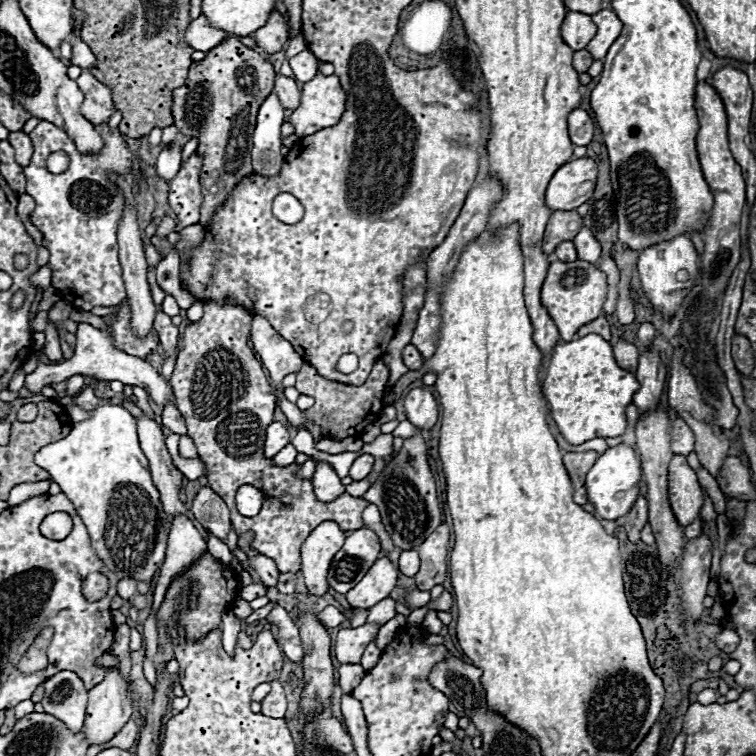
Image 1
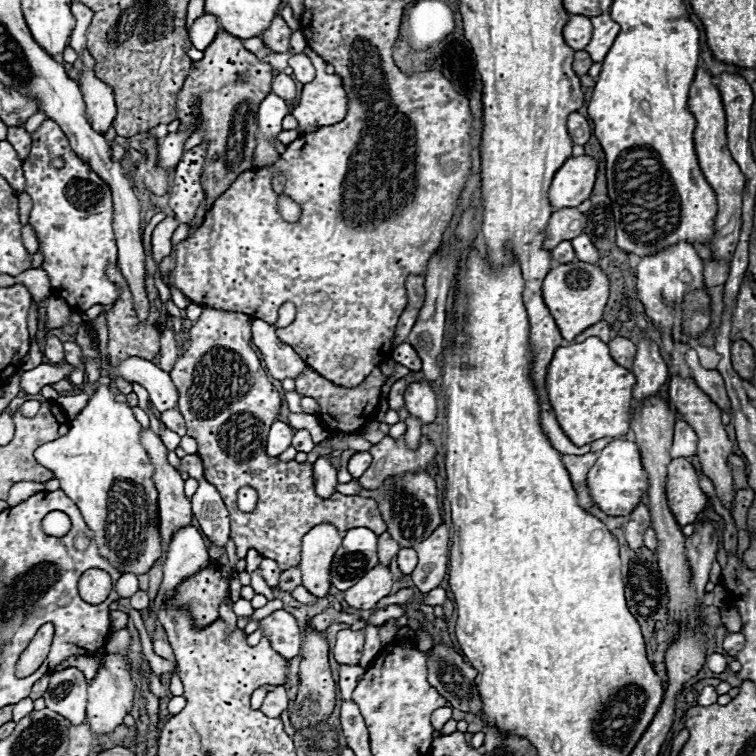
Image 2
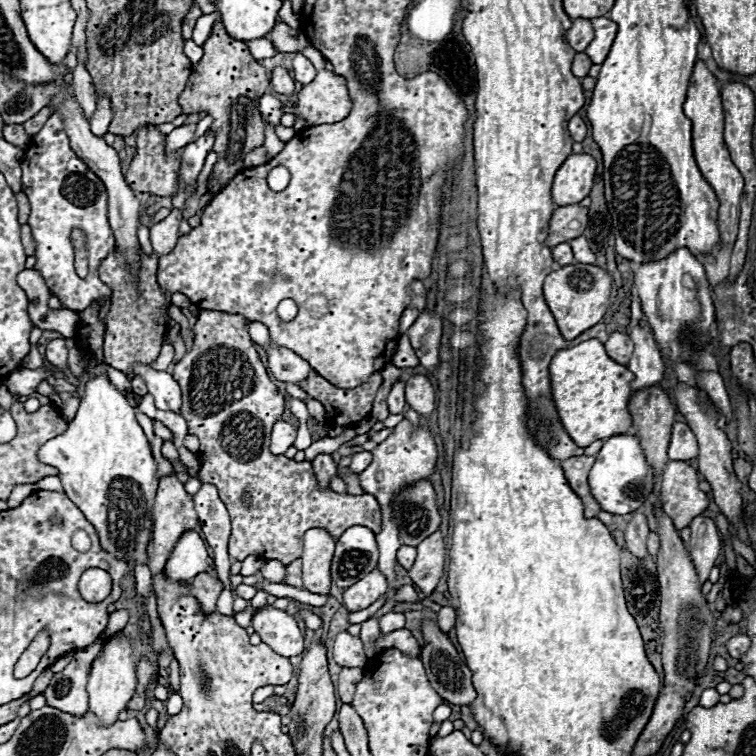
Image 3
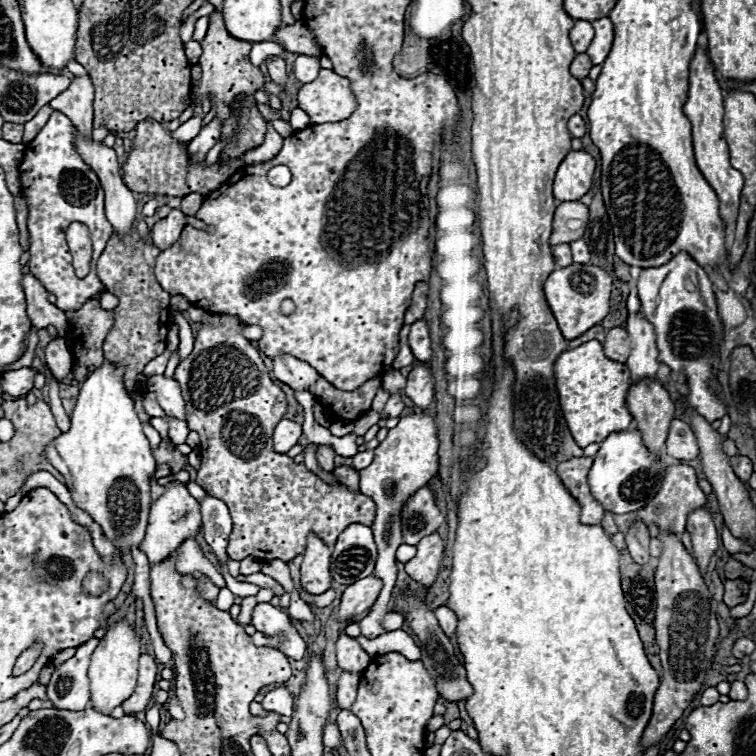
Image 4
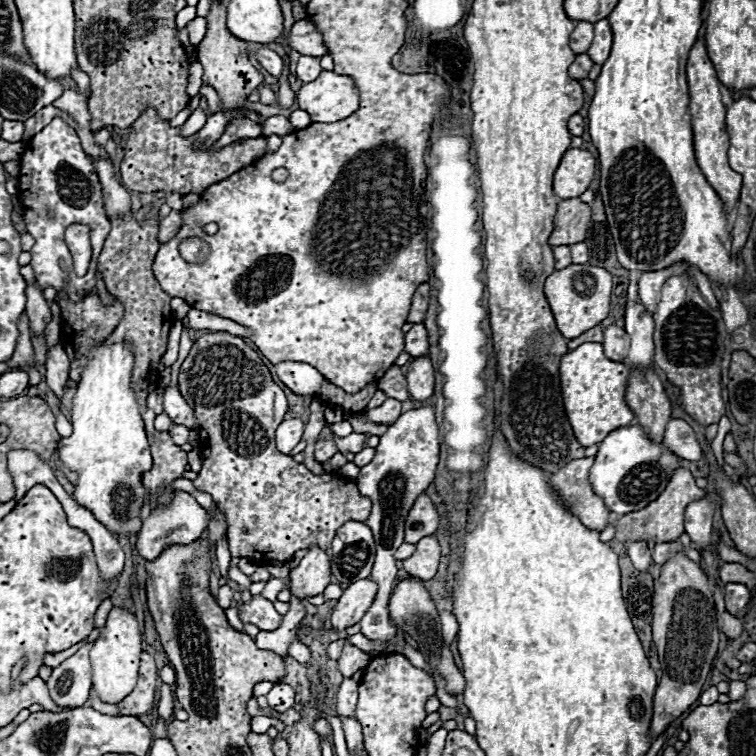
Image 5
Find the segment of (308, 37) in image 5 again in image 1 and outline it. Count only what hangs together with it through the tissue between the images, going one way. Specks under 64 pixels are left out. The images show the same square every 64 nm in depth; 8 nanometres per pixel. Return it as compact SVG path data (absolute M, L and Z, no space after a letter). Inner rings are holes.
M272 10L268 16L268 22L252 34L252 38L256 40L256 46L268 54L274 54L286 46L288 38L282 38L282 36L286 36L286 26L278 10Z

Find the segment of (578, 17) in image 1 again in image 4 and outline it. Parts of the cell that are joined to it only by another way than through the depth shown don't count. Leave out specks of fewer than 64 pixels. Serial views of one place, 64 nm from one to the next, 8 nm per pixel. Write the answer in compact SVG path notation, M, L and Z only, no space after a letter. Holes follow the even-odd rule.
M576 20L574 28L570 30L570 40L576 52L586 52L586 48L590 46L590 40L594 38L594 28L590 22L586 20Z

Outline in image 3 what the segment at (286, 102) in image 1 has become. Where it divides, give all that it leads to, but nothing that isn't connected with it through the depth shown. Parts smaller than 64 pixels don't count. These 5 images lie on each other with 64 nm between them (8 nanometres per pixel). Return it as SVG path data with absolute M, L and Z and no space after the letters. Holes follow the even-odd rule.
M274 68L274 70L272 70L270 86L272 86L272 90L278 92L278 94L290 96L290 94L294 92L294 80L290 78L290 74L288 74L286 68Z

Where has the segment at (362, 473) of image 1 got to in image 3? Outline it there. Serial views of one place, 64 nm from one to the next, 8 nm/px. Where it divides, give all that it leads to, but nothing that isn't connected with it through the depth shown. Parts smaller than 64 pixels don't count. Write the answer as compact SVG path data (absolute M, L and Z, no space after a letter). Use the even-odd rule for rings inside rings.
M356 452L356 454L352 454L352 462L350 462L350 470L354 472L354 474L360 474L362 470L366 470L368 468L368 464L372 462L372 454L370 452Z

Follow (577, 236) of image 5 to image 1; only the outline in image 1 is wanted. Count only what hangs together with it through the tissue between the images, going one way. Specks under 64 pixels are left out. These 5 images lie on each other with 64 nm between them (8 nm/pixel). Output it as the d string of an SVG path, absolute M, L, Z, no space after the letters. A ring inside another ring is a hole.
M562 210L562 212L552 212L546 234L544 234L544 244L542 252L552 254L554 248L562 240L572 240L578 234L578 228L582 228L582 216L576 214L576 210Z

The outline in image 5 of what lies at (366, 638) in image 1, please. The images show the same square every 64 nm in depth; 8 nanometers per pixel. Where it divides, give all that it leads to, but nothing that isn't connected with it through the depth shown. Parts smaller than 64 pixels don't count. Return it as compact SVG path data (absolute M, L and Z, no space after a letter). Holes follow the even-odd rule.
M344 644L340 658L338 658L338 668L344 676L352 676L354 672L366 668L366 664L370 662L370 656L366 652L362 652L360 648L356 648L354 644Z

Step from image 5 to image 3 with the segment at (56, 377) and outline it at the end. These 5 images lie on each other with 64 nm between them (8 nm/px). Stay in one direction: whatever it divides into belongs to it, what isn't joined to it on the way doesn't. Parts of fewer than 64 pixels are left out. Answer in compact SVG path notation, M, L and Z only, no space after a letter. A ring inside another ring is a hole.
M50 340L46 346L46 360L56 368L66 372L68 370L68 350L62 340Z

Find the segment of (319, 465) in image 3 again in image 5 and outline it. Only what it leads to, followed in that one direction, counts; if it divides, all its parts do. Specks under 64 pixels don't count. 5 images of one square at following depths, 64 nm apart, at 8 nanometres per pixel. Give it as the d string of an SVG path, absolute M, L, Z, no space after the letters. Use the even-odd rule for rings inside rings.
M318 440L316 442L316 460L318 462L328 462L334 454L336 454L338 450L336 450L336 446L334 446L334 442L328 442L328 440Z

